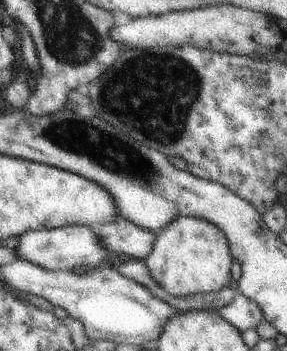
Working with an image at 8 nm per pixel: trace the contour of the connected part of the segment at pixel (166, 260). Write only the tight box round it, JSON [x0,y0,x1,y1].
[145,217,233,296]

